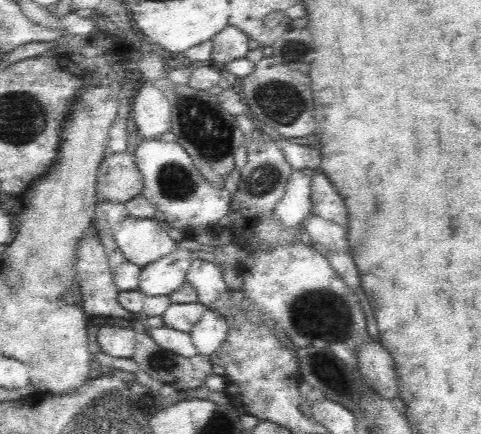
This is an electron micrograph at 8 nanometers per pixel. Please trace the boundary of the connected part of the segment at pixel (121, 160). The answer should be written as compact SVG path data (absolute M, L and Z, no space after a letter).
M108 153L97 170L96 200L126 204L143 192L143 178L134 153Z

